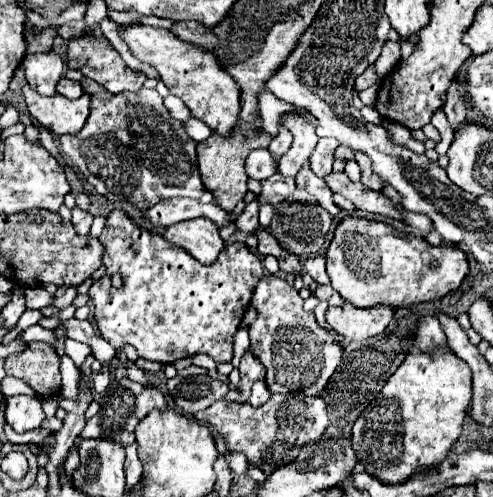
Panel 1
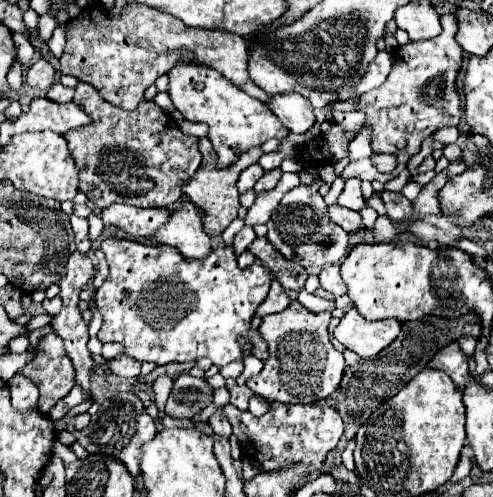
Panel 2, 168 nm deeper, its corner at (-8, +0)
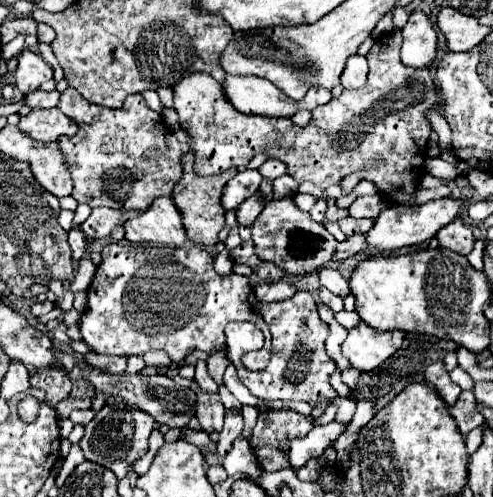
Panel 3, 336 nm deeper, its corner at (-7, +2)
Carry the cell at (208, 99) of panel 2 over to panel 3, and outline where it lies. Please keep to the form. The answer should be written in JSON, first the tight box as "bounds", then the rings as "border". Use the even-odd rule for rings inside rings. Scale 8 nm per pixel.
{"bounds":[173,32,441,204],"border":[[[399,32],[385,34],[383,38],[379,38],[379,40],[375,42],[375,46],[371,48],[371,52],[367,54],[367,58],[369,58],[369,80],[367,80],[367,86],[361,88],[361,90],[345,90],[339,98],[333,98],[329,104],[317,106],[315,112],[313,112],[313,116],[311,116],[309,126],[305,126],[305,128],[295,126],[289,118],[269,118],[269,116],[257,116],[257,114],[243,114],[243,112],[235,110],[233,104],[227,100],[227,96],[225,96],[225,92],[223,92],[223,86],[221,86],[215,78],[211,78],[211,74],[191,74],[191,76],[183,78],[181,82],[177,82],[177,84],[173,86],[173,106],[175,106],[177,114],[179,114],[179,120],[181,120],[179,124],[181,124],[181,128],[185,128],[185,130],[193,136],[193,142],[191,142],[189,146],[191,146],[191,150],[195,152],[195,172],[197,172],[199,176],[221,174],[221,172],[229,170],[231,166],[249,164],[249,160],[251,160],[255,154],[259,154],[259,152],[267,152],[271,158],[279,158],[281,162],[285,162],[285,164],[287,164],[287,172],[289,172],[297,182],[311,180],[311,182],[315,182],[315,184],[321,186],[321,188],[327,188],[327,186],[331,186],[331,184],[339,184],[343,176],[347,176],[347,174],[351,174],[351,172],[355,172],[355,170],[359,170],[359,168],[365,168],[365,178],[371,180],[371,182],[375,182],[375,184],[379,186],[379,190],[383,192],[383,196],[385,196],[387,202],[391,200],[391,204],[393,204],[393,202],[395,202],[395,204],[409,204],[409,198],[411,198],[411,194],[415,192],[415,188],[419,186],[421,174],[425,172],[425,148],[427,148],[427,140],[429,140],[429,134],[431,134],[431,124],[429,124],[429,120],[427,120],[425,114],[427,114],[427,110],[435,110],[435,112],[437,112],[437,110],[441,108],[441,100],[439,100],[437,88],[435,88],[433,76],[431,76],[433,66],[429,66],[429,68],[409,68],[409,66],[405,66],[405,64],[401,62],[399,50],[401,50],[401,34],[399,34]],[[375,158],[381,158],[381,164],[371,166],[371,162],[373,162]]]}

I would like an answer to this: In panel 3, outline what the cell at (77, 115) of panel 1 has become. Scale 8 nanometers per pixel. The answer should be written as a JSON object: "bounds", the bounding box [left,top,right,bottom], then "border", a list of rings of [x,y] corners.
{"bounds":[19,108,79,142],"border":[[[33,108],[27,116],[21,118],[19,128],[35,140],[51,142],[51,140],[57,140],[61,134],[67,134],[67,136],[77,134],[79,124],[73,118],[65,116],[59,108],[49,108],[49,110]]]}

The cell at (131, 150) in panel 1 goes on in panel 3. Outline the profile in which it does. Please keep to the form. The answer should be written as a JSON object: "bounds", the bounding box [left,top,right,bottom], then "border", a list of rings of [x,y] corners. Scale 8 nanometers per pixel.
{"bounds":[59,88,183,212],"border":[[[67,88],[61,94],[59,108],[63,114],[67,114],[79,122],[77,136],[59,138],[59,146],[61,146],[63,154],[67,156],[71,178],[75,184],[71,196],[77,202],[85,202],[91,208],[111,206],[111,208],[129,212],[129,210],[147,210],[155,198],[171,196],[175,184],[183,176],[183,166],[181,166],[183,150],[179,150],[177,152],[179,156],[175,158],[175,140],[169,140],[171,134],[165,128],[161,114],[147,108],[141,94],[133,94],[131,98],[127,98],[123,108],[115,110],[115,108],[103,108],[103,106],[91,104],[75,88]]]}

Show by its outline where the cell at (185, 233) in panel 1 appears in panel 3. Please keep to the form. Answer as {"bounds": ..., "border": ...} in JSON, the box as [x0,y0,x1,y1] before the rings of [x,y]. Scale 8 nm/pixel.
{"bounds":[125,198,189,246],"border":[[[159,198],[151,204],[151,210],[139,218],[129,218],[125,226],[125,240],[133,244],[153,246],[185,246],[189,244],[183,216],[173,198]]]}

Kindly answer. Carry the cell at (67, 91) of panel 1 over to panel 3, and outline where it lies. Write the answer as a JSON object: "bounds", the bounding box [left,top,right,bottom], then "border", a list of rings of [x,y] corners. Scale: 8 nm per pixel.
{"bounds":[27,90,59,108],"border":[[[35,90],[31,94],[27,94],[27,104],[29,108],[53,108],[59,104],[59,92],[51,90],[51,92],[43,92],[43,90]]]}

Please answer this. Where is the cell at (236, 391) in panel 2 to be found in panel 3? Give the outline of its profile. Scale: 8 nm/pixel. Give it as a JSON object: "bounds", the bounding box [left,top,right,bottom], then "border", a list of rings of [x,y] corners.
{"bounds":[217,410,243,456],"border":[[[227,410],[225,412],[225,426],[219,434],[219,444],[217,444],[217,452],[221,456],[225,456],[231,450],[231,442],[241,434],[243,430],[243,414],[241,410]]]}

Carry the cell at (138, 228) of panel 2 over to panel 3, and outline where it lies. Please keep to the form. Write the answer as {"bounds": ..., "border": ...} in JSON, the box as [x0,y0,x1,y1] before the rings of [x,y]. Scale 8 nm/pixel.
{"bounds":[81,208,125,238],"border":[[[93,208],[91,216],[81,224],[85,236],[93,236],[93,238],[103,238],[109,236],[117,226],[123,226],[125,218],[121,210],[113,210],[113,208]]]}

